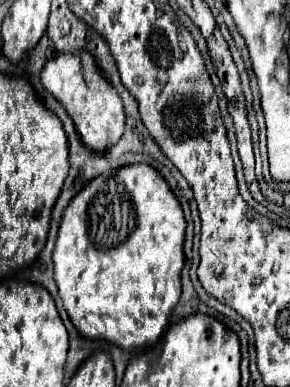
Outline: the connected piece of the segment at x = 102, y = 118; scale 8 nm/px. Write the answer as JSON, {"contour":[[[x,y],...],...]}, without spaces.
{"contour":[[[74,51],[74,53],[58,53],[52,59],[46,61],[40,81],[68,111],[72,117],[76,131],[84,145],[90,151],[104,153],[112,145],[118,143],[118,139],[124,133],[124,107],[120,95],[110,87],[110,81],[98,71],[98,65],[94,63],[94,57],[88,51]]]}

